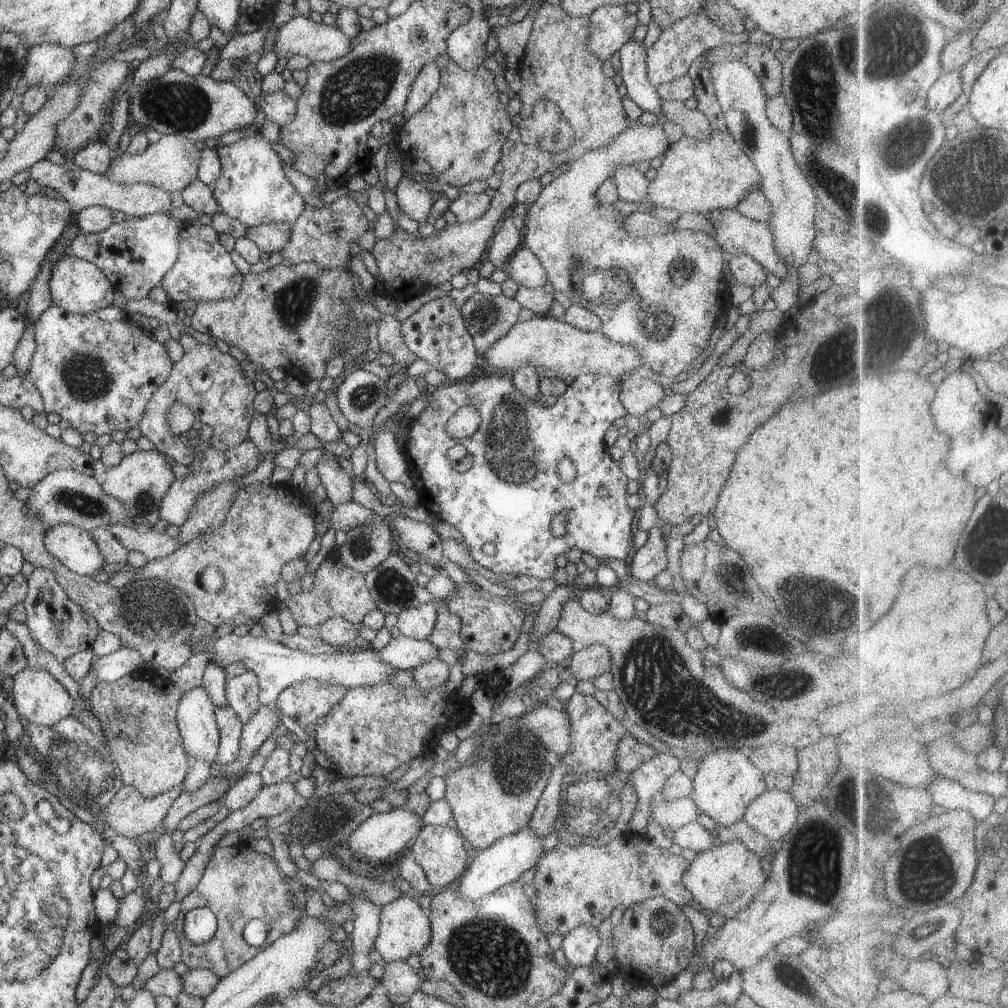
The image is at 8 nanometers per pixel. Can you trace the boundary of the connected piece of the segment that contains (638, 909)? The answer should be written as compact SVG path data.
M660 896L630 906L623 913L622 922L612 927L612 940L616 945L615 958L620 968L615 978L637 987L652 986L654 989L672 984L676 976L688 968L695 954L694 930L681 908Z

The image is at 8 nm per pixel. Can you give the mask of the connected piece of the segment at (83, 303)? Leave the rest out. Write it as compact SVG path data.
M71 254L62 256L54 266L48 280L52 305L58 306L68 313L90 314L102 308L113 305L114 288L109 278L102 273L102 270L86 260L76 258Z

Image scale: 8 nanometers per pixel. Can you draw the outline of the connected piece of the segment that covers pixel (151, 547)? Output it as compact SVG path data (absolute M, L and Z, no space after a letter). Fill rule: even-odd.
M110 524L105 527L114 534L120 544L129 552L138 552L148 558L148 561L162 559L170 556L180 548L180 540L178 538L171 538L162 532L148 529L144 532L132 530L128 526L122 524Z

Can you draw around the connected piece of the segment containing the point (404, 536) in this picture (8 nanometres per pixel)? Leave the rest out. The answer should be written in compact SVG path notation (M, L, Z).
M393 514L389 520L393 531L398 534L397 538L402 547L420 554L433 566L443 563L443 540L429 524Z

